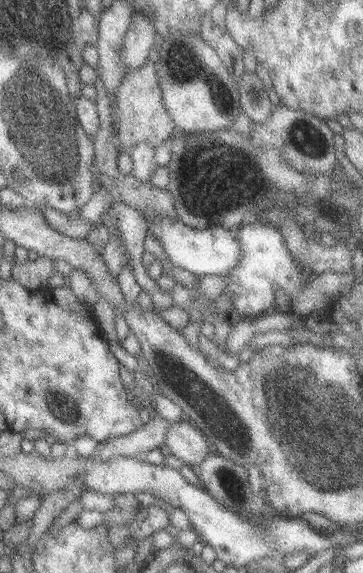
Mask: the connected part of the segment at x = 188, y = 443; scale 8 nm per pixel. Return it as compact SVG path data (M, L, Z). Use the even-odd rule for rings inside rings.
M189 422L169 423L161 449L190 467L198 465L211 453L205 437Z

